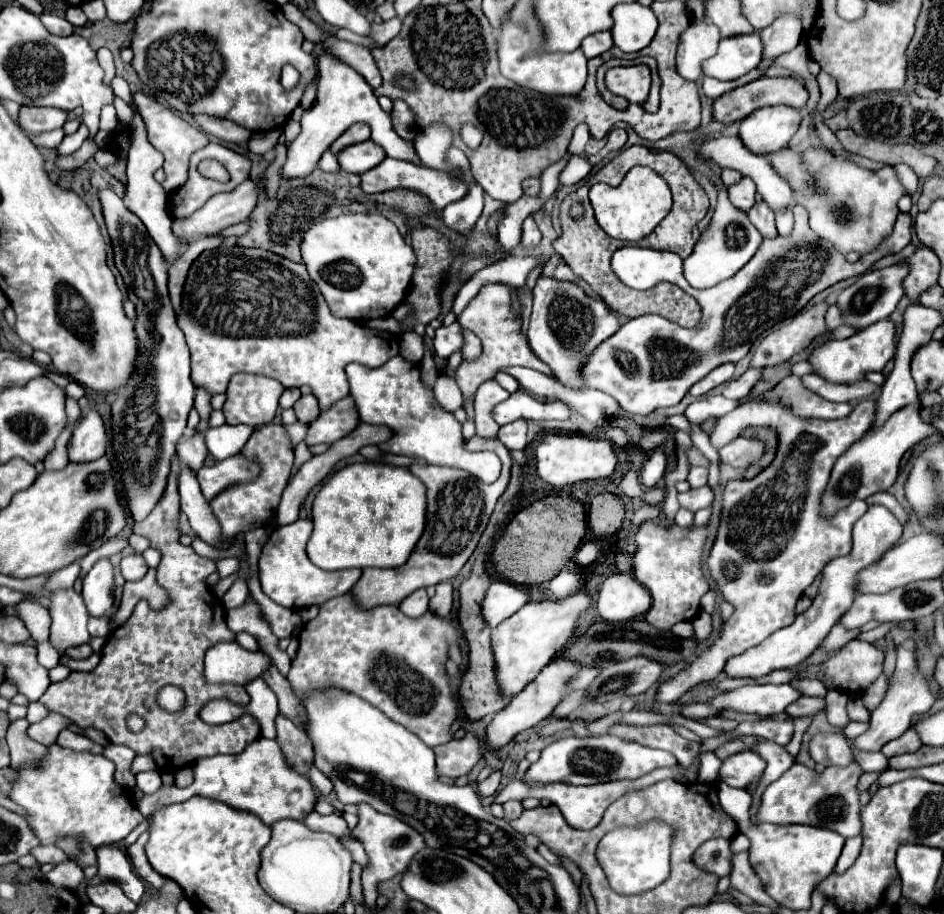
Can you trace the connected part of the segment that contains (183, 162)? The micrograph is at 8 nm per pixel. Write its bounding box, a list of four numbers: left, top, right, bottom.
[134,91,208,191]

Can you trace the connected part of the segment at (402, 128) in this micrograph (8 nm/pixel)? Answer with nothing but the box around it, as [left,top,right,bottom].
[391,100,416,141]

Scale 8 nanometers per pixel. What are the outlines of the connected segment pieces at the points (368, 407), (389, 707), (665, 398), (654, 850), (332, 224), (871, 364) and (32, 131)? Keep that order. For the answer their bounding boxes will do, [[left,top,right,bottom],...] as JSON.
[[346,359,500,483],[288,593,460,747],[582,207,912,417],[596,821,672,895],[302,213,416,321],[808,319,896,383],[18,107,66,135]]

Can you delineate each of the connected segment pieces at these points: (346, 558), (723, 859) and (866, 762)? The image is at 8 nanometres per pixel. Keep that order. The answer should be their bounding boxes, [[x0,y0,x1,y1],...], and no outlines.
[[306,461,426,571],[692,839,732,877],[854,749,888,771]]

